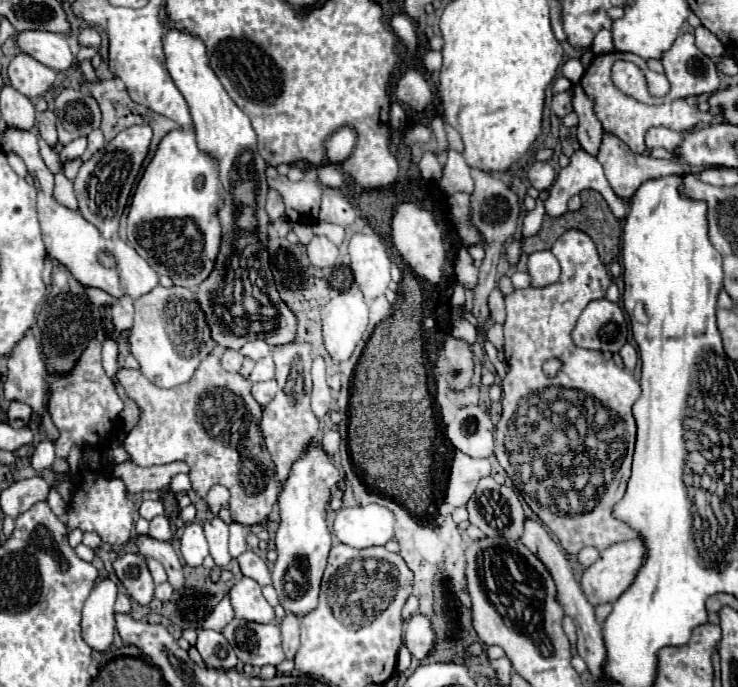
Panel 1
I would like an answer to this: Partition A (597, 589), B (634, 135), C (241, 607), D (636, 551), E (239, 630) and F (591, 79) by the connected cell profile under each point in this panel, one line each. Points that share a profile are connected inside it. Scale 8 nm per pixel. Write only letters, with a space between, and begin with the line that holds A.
A D
B F
C
E

